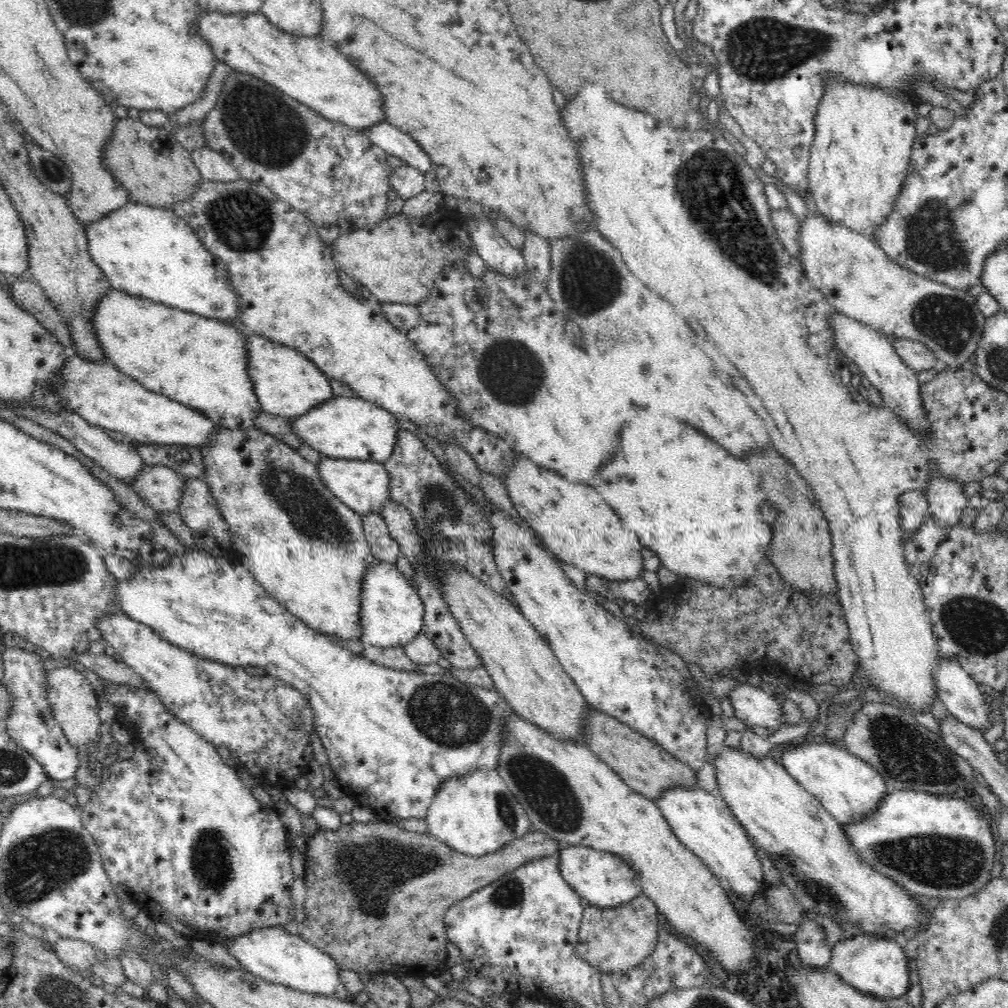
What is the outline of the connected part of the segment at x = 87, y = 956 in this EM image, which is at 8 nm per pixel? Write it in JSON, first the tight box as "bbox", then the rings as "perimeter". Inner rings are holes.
{"bbox":[53,938,97,973],"perimeter":[[[59,938],[53,946],[59,960],[81,973],[97,964],[96,949],[84,940]]]}

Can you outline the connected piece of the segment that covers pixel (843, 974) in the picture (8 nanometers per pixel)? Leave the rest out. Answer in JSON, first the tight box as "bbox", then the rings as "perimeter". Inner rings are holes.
{"bbox":[830,933,910,1000],"perimeter":[[[859,933],[850,939],[836,942],[831,950],[830,970],[858,991],[880,1000],[906,996],[910,988],[908,958],[894,939]]]}

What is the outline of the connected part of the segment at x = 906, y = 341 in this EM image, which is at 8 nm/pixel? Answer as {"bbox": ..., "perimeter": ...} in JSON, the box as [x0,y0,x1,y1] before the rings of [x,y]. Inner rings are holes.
{"bbox":[893,338,939,372],"perimeter":[[[899,338],[893,340],[893,345],[906,366],[916,372],[932,370],[939,361],[936,353],[930,350],[923,342],[909,338]]]}

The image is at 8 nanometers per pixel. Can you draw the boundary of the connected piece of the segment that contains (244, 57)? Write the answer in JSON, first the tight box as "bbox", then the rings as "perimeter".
{"bbox":[195,8,385,131],"perimeter":[[[199,8],[195,22],[204,41],[212,47],[216,63],[225,62],[234,71],[275,86],[332,122],[341,122],[361,131],[385,120],[375,82],[348,62],[336,47],[322,41],[319,35],[298,37],[288,34],[274,26],[261,12],[221,14]]]}

